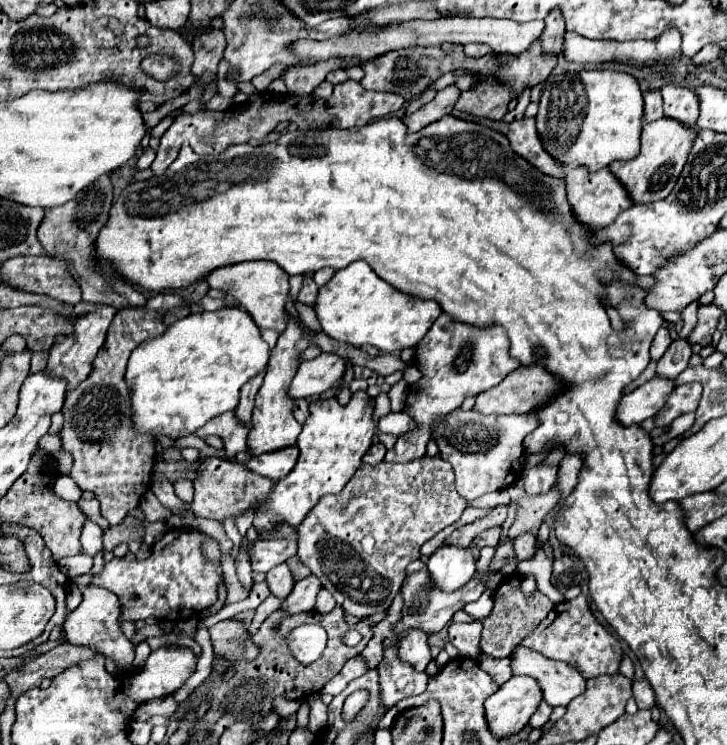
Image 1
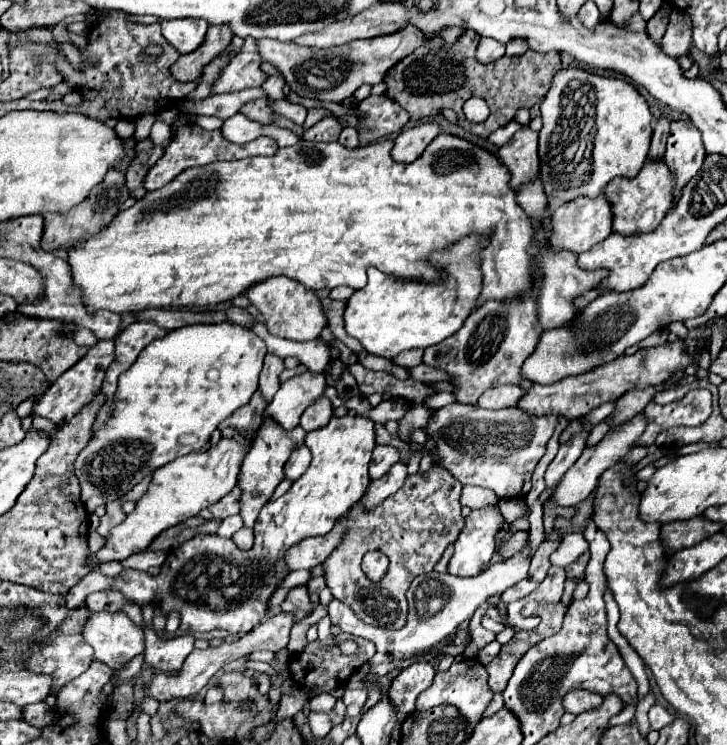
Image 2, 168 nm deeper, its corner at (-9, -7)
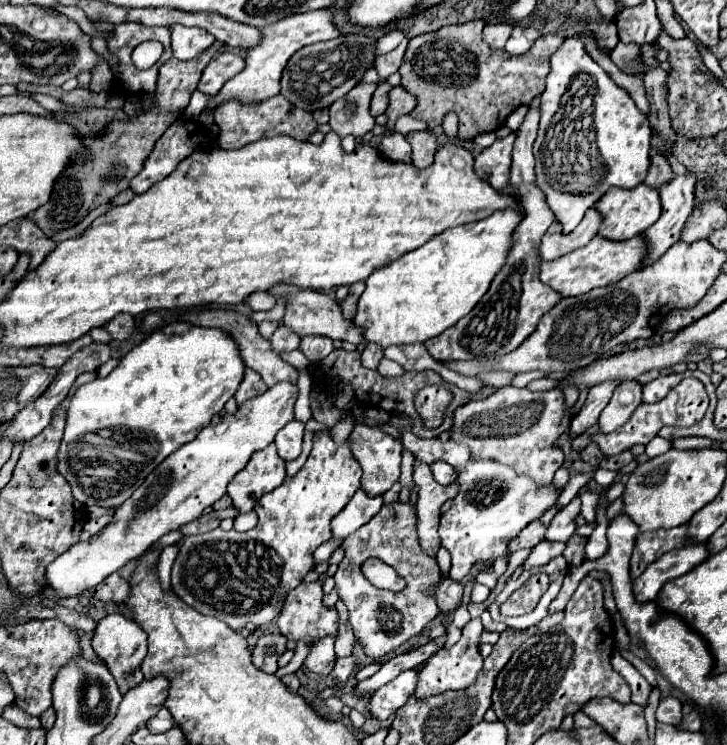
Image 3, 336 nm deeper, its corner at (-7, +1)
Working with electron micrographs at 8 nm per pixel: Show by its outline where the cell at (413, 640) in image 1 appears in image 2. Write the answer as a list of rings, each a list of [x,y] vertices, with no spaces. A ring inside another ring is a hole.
[[[412,663],[402,669],[402,673],[392,681],[388,689],[388,699],[402,715],[410,715],[414,711],[414,703],[422,691],[432,685],[434,667],[430,663]]]

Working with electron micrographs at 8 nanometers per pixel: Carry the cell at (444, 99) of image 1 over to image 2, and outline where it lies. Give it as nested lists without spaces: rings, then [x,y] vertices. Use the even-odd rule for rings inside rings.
[[[420,123],[412,129],[406,129],[398,133],[392,147],[392,159],[400,163],[412,163],[416,161],[424,149],[430,145],[430,141],[438,135],[440,127],[436,123]]]

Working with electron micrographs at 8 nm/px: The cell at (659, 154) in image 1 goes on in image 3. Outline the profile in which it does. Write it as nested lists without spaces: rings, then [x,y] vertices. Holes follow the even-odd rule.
[[[640,183],[634,189],[612,187],[604,193],[604,197],[600,197],[600,201],[596,203],[596,209],[604,215],[598,235],[614,241],[624,241],[644,233],[660,217],[660,193],[654,187],[648,187],[646,183]]]

